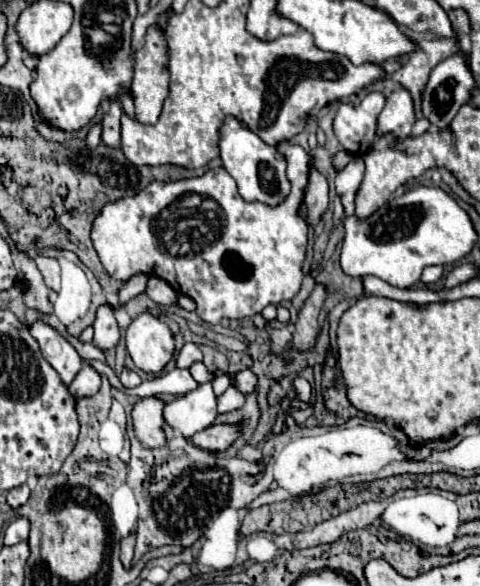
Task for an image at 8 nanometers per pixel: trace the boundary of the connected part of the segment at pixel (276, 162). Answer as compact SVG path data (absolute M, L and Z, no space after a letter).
M228 117L222 127L220 159L224 163L224 169L236 179L238 193L242 195L244 201L260 201L270 207L276 207L284 203L286 195L290 193L290 181L286 177L284 155L276 147L266 145L258 135L254 135L250 129L238 123L234 117Z

